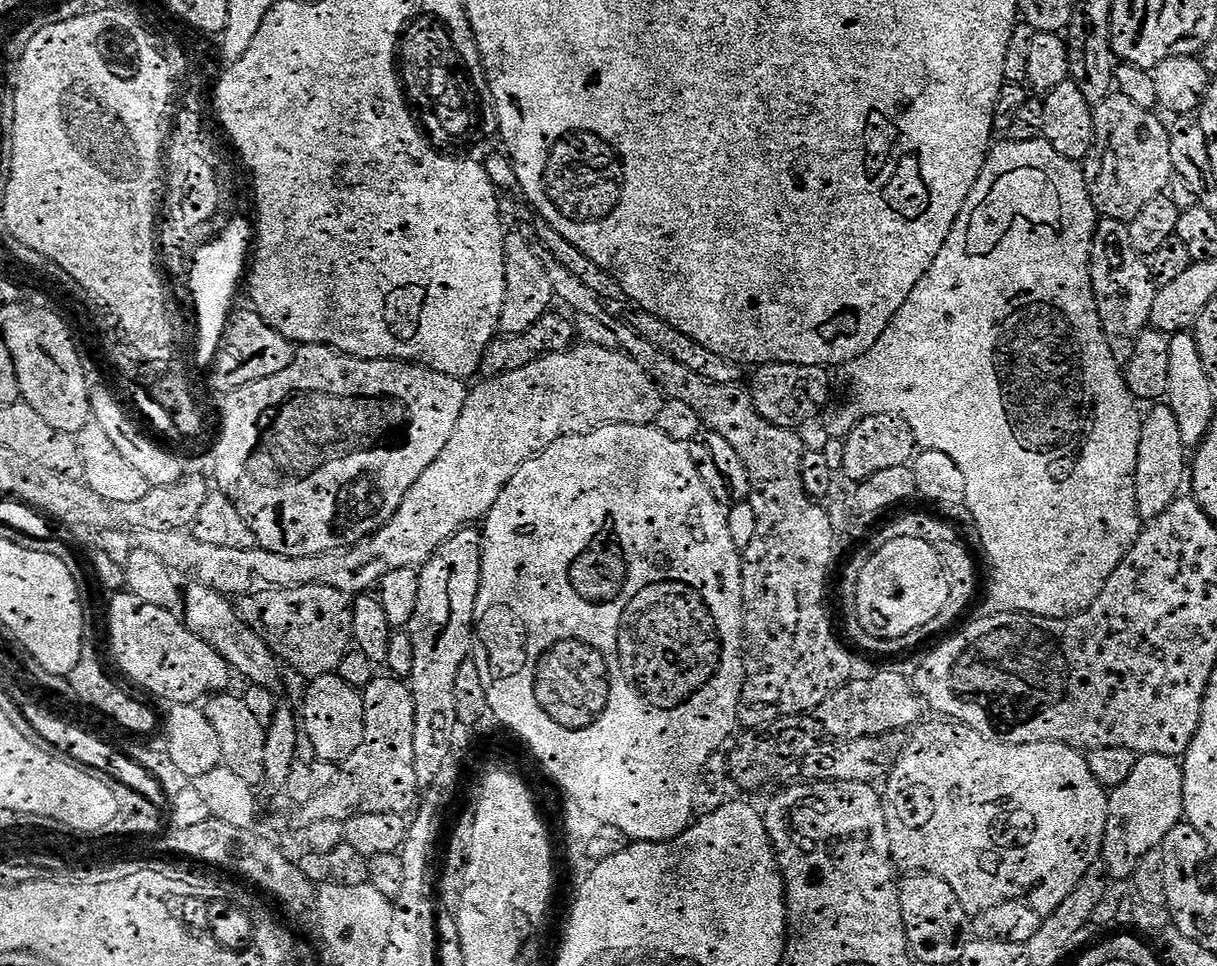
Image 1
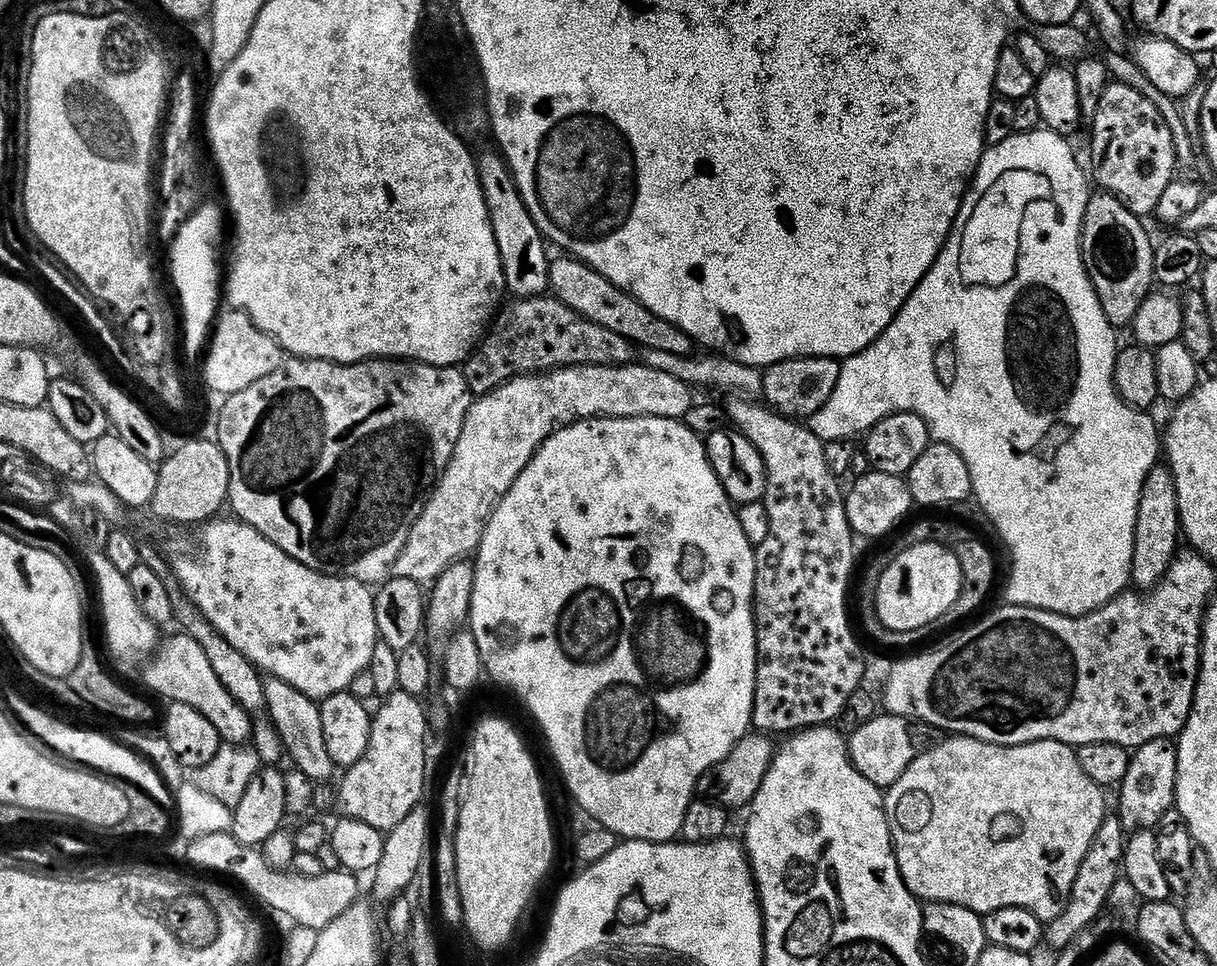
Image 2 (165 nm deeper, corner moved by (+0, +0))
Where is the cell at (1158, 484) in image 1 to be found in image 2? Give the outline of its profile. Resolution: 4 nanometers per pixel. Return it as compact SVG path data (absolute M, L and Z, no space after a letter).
M1157 466L1148 473L1142 486L1142 498L1138 502L1138 522L1136 523L1136 541L1132 559L1131 583L1137 584L1140 590L1151 590L1160 583L1176 561L1178 549L1182 544L1180 511L1178 496L1171 471L1167 467Z

